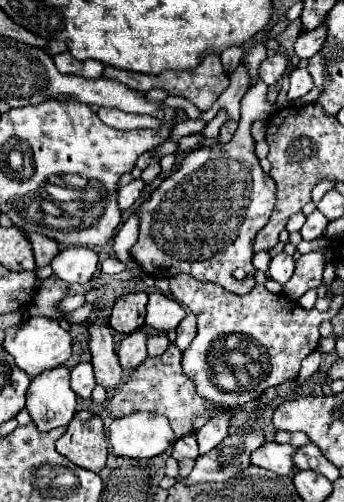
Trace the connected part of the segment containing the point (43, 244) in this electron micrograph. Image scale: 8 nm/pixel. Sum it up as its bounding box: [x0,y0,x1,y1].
[26,233,60,265]

